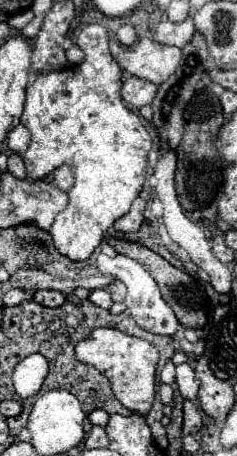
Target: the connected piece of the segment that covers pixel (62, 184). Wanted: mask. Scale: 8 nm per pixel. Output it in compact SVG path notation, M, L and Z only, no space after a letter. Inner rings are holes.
M67 165L59 167L53 173L53 177L55 177L55 183L57 183L59 189L63 189L63 191L69 191L71 189L71 183L73 183L73 171L71 171L71 167L67 167Z

